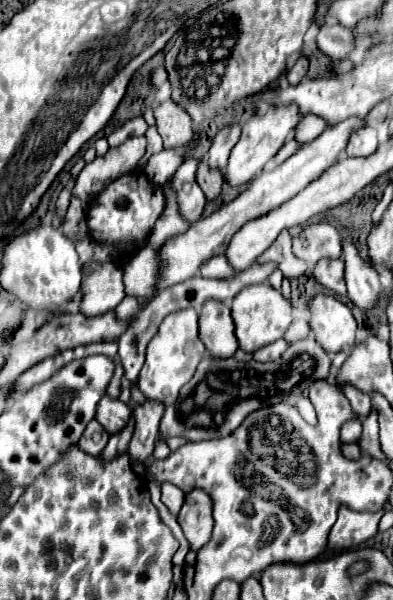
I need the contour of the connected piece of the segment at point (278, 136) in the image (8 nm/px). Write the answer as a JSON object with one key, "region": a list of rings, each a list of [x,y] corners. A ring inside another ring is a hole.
{"region":[[[296,104],[270,106],[264,114],[250,116],[242,124],[242,136],[240,136],[238,144],[232,148],[232,154],[228,160],[228,170],[226,170],[226,180],[232,186],[242,186],[244,182],[250,182],[256,174],[260,174],[264,164],[284,146],[286,138],[292,136],[298,122],[300,122],[300,110]]]}

